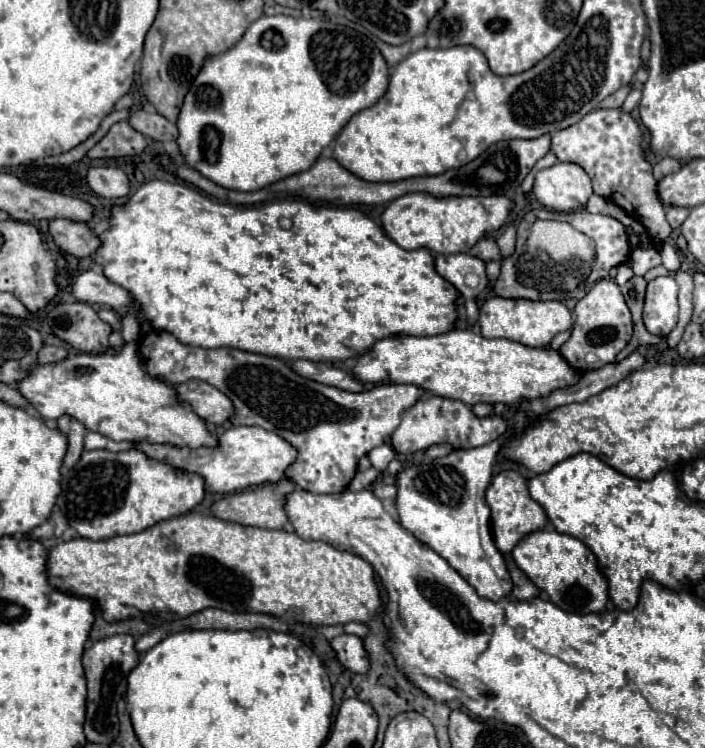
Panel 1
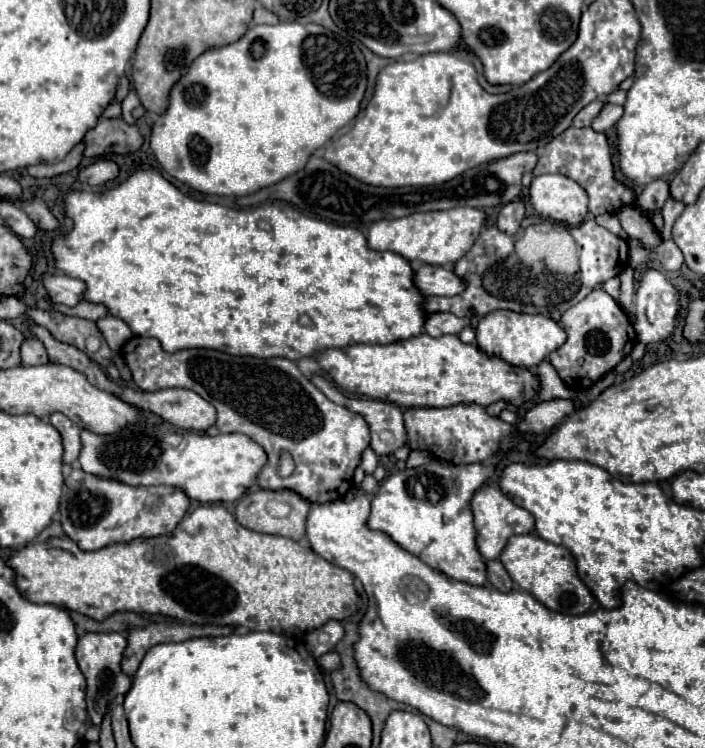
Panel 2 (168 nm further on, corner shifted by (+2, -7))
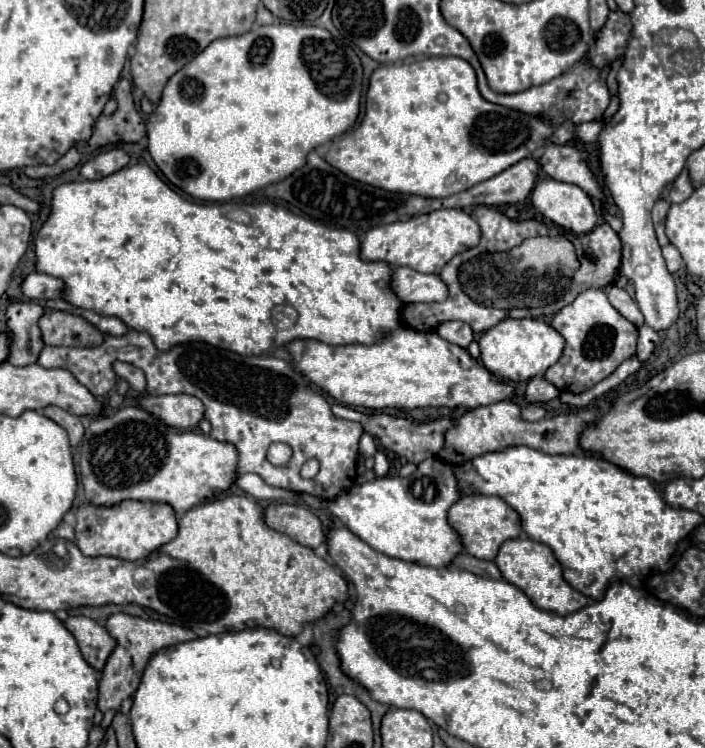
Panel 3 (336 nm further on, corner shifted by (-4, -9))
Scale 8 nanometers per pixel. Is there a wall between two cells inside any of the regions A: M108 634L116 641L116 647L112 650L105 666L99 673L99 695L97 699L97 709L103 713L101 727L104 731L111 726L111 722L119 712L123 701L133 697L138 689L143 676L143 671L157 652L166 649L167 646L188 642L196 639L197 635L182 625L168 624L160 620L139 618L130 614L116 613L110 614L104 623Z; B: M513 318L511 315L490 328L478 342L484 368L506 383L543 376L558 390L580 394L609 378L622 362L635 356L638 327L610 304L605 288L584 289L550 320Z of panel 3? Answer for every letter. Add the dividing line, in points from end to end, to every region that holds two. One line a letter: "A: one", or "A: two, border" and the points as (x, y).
A: one
B: two, border (548, 320), (563, 338), (564, 344), (558, 359), (543, 375)

